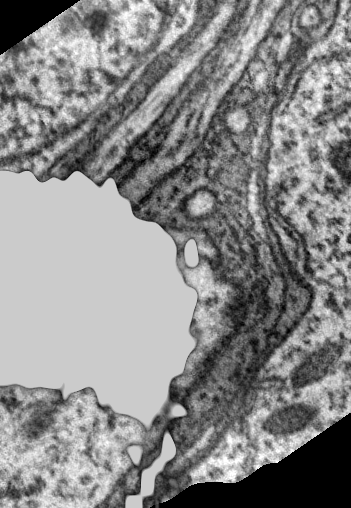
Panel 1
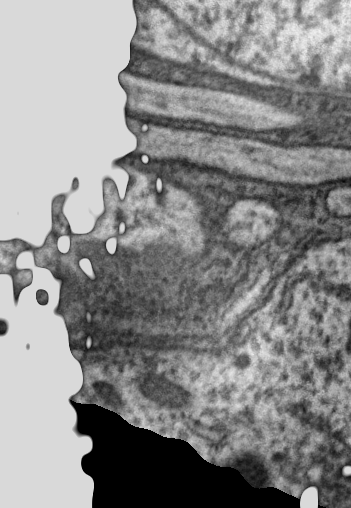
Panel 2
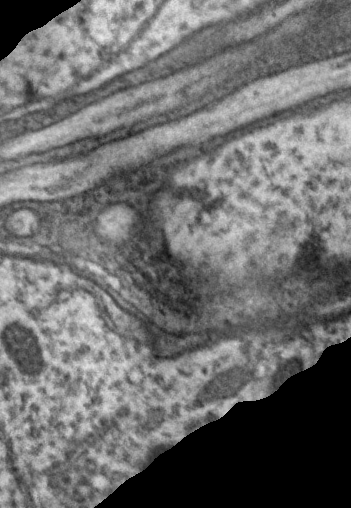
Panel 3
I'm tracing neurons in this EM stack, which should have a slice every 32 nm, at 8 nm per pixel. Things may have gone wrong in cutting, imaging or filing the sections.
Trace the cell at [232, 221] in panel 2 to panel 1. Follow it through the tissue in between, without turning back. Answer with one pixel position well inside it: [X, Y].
[202, 205]

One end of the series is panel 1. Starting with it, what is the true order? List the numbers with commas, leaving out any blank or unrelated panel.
1, 3, 2

